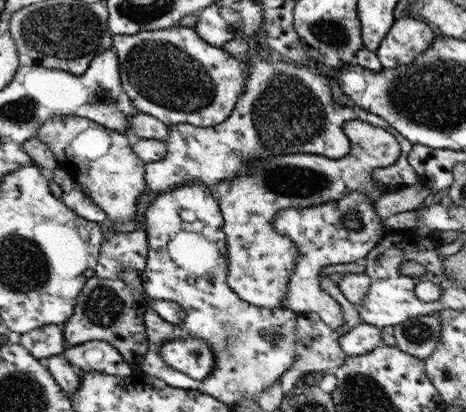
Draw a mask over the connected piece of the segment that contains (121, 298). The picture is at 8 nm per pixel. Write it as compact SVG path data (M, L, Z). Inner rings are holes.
M92 276L88 279L75 306L75 314L62 325L64 341L68 346L90 343L94 340L108 341L122 354L124 360L137 367L150 351L150 337L146 325L147 305L138 290L121 281L119 278L105 279L104 277Z

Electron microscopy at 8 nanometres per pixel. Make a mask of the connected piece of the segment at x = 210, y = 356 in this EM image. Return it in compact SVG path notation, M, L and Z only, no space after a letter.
M198 337L168 339L160 356L187 378L206 380L215 371L217 355L207 340Z

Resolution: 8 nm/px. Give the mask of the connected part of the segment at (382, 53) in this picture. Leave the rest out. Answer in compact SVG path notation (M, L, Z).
M396 16L392 28L375 50L382 68L408 65L434 43L432 28L416 20L416 16Z

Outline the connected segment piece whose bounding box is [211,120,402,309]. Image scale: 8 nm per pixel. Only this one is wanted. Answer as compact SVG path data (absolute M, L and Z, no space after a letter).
M352 121L345 127L350 138L351 153L343 159L312 160L312 154L288 154L275 157L250 159L248 173L236 175L232 179L224 179L219 186L212 187L212 195L219 201L223 220L226 222L226 238L228 252L227 283L244 301L257 307L278 308L287 300L292 271L299 260L300 248L291 237L284 236L272 224L277 213L284 208L311 208L326 202L336 201L348 195L348 191L364 191L368 199L376 202L380 195L389 192L382 184L375 181L372 171L386 166L392 166L400 158L401 147L396 138L387 130L362 121Z

